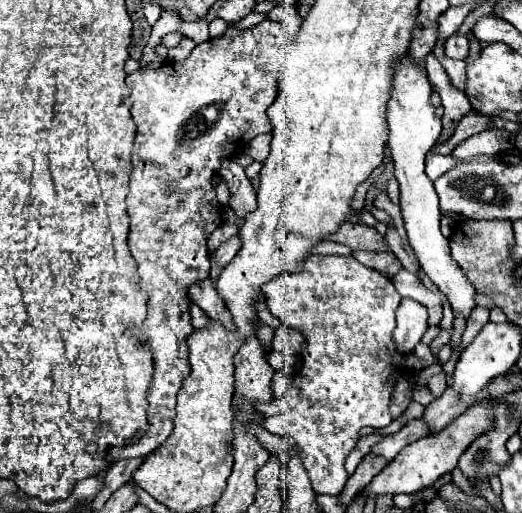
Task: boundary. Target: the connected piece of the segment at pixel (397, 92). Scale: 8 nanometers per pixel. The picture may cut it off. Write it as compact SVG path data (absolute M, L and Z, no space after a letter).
M411 58L399 60L399 64L395 66L393 92L387 108L387 146L391 148L395 178L401 188L401 214L409 236L409 244L415 250L415 256L425 274L447 296L453 312L461 312L467 318L469 312L475 308L475 288L467 282L467 278L463 278L461 268L453 262L449 254L449 240L439 230L439 198L433 188L433 182L425 174L425 156L441 134L441 120L435 118L435 108L429 102L429 94L431 84L427 80L427 74L423 74L423 70L415 70L415 66L411 66Z

